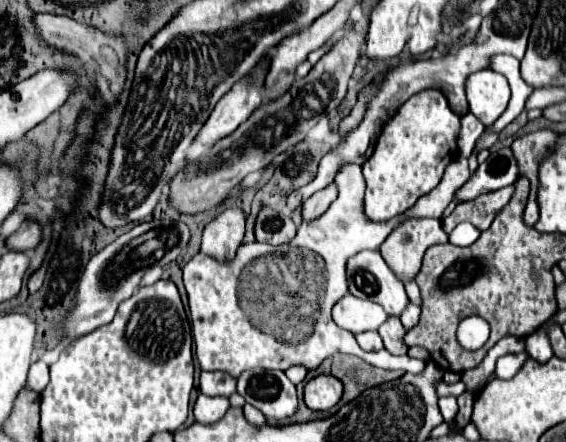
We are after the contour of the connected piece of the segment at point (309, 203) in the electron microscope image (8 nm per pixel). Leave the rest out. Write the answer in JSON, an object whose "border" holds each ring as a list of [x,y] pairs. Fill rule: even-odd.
{"border":[[[331,183],[331,185],[325,187],[323,191],[317,191],[313,197],[309,197],[309,199],[303,203],[303,211],[301,211],[303,221],[319,219],[335,199],[337,199],[337,187],[335,187],[335,183]]]}

